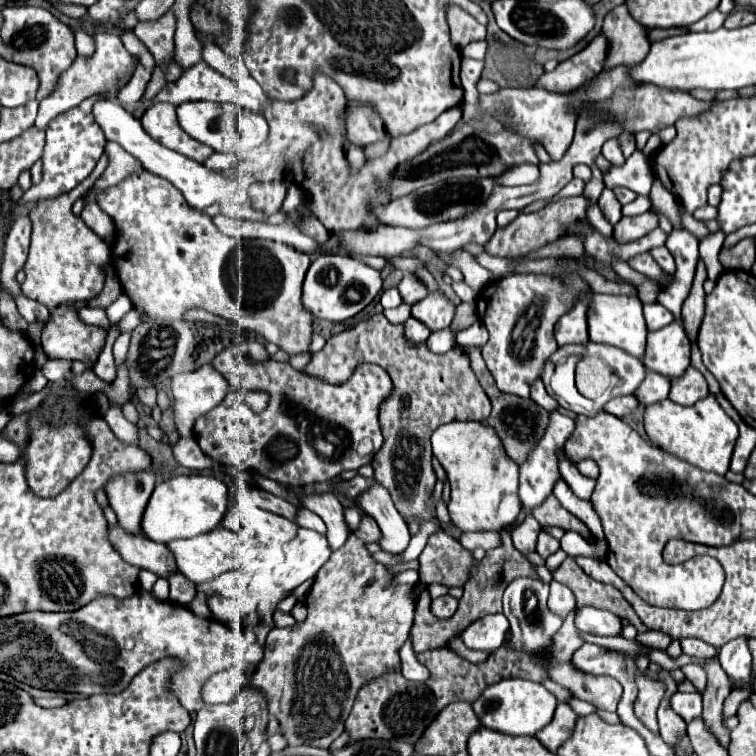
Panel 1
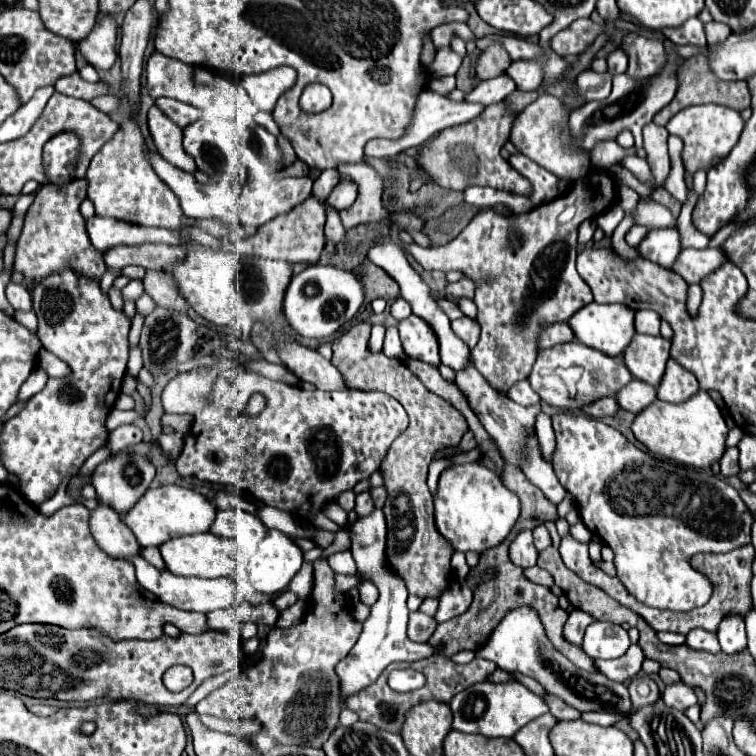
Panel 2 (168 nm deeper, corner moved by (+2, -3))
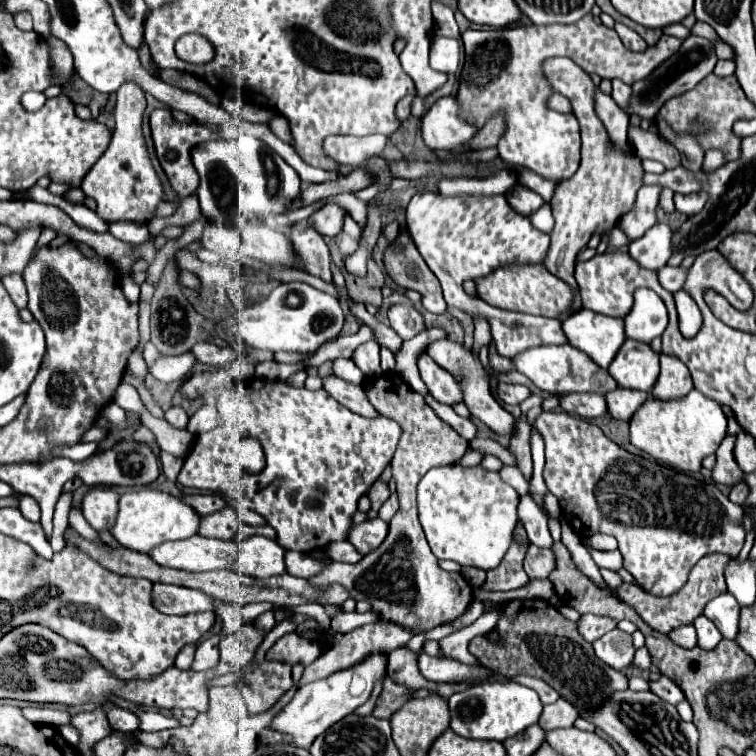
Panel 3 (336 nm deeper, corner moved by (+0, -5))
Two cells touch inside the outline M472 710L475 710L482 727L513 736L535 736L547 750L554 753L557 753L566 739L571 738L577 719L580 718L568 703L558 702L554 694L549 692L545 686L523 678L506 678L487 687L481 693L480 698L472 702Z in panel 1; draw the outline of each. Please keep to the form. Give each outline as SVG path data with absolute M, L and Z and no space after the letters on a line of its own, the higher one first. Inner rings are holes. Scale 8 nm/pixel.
M506 678L483 690L480 698L472 702L472 710L475 710L482 727L513 736L536 736L551 723L559 703L542 684L523 678Z
M559 703L551 723L544 726L535 736L547 750L557 753L566 739L571 738L577 719L580 718L568 703Z

